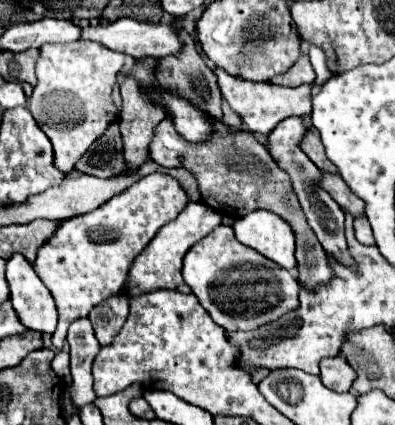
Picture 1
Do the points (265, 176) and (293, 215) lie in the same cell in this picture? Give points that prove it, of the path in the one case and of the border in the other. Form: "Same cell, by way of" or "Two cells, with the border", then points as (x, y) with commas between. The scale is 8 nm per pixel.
Same cell, by way of (270, 197)

